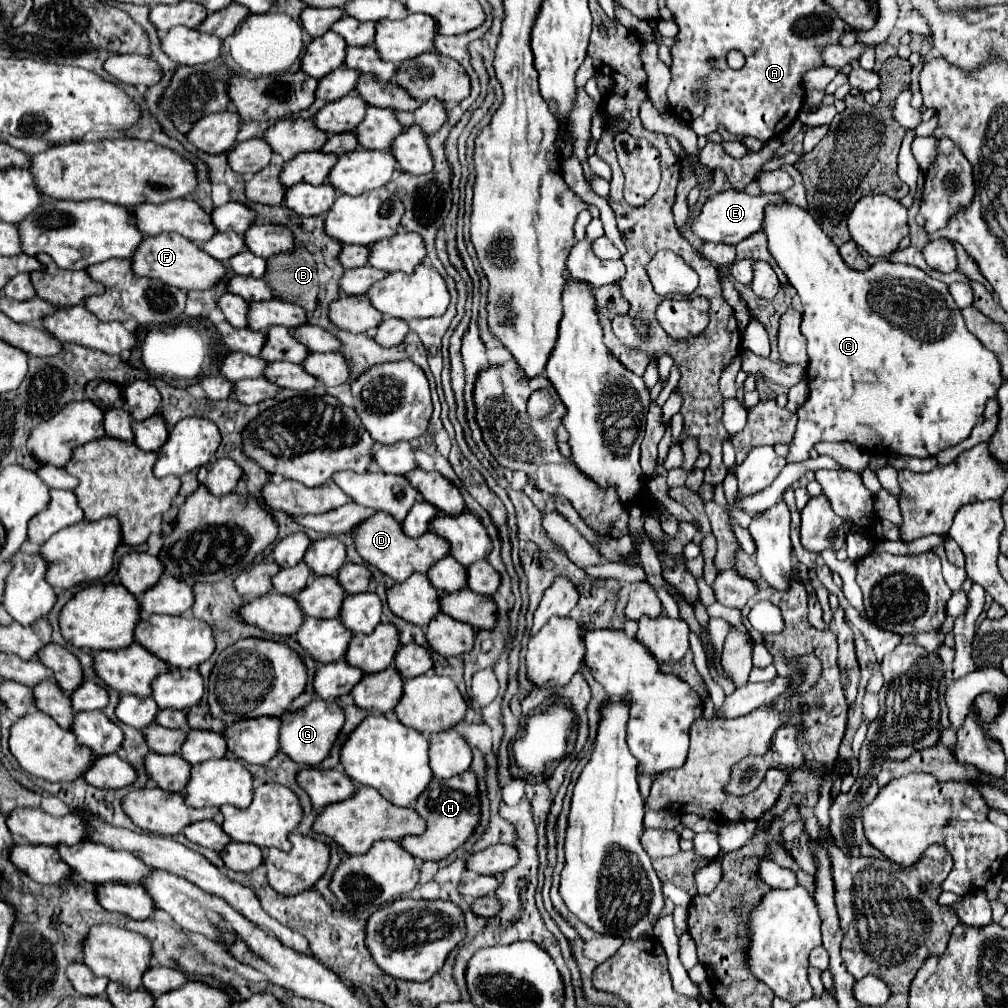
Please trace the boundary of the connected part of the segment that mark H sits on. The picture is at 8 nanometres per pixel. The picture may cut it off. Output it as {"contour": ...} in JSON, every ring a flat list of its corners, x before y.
{"contour":[[472,770,452,776,448,780,434,778,416,802,416,812,426,820,426,832,420,836,406,836,402,846,420,860,442,860,474,834,480,822,480,796,478,778]]}

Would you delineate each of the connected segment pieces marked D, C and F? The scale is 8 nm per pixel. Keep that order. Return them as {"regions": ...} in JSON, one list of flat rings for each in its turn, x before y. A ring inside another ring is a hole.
{"regions":[[[376,512,372,518,364,520,358,528,354,528,354,534,356,534,356,550,360,552,360,556,378,570,382,570,386,576,394,578,396,582,408,580,412,572,426,572,428,568,432,568,432,564,436,564,436,560,448,556,448,542,444,538,432,532,426,532,418,538,404,536,400,522,392,520,388,512]],[[786,202,782,206,768,206,766,220,764,220,764,232,768,236,768,248,774,256,774,260,778,262,782,272,786,274,788,282,798,290,798,296,804,304,802,334,808,340,808,356,810,356,810,364,808,364,810,396,808,396,806,404,802,408,798,408,798,412,796,412,798,414,798,426,796,426,792,442,788,444,787,462,807,460,810,450,818,442,852,442,856,446,866,448,872,456,914,456,914,458,936,456,938,452,942,452,946,448,952,448,958,442,966,440,968,434,972,432,972,428,984,422,986,402,996,396,996,392,1002,384,1000,362,996,360,994,352,988,352,988,348,984,348,980,344,980,340,976,340,976,336,972,336,972,332,968,332,968,328,964,324,962,310,956,308,956,302,952,300,952,296,948,292,948,284,944,284,942,280,930,278,926,272,922,272,916,266,894,264,890,260,880,260,864,272,848,268,844,264,844,260,840,258,836,244,832,244,830,236,822,232,822,228,814,222,814,218,806,210,794,206,792,202]],[[160,234,146,236,140,248,132,256,132,270,138,276,148,276,172,284,180,290,212,290,226,278,226,264,208,256,200,246,190,242,180,234]]]}

